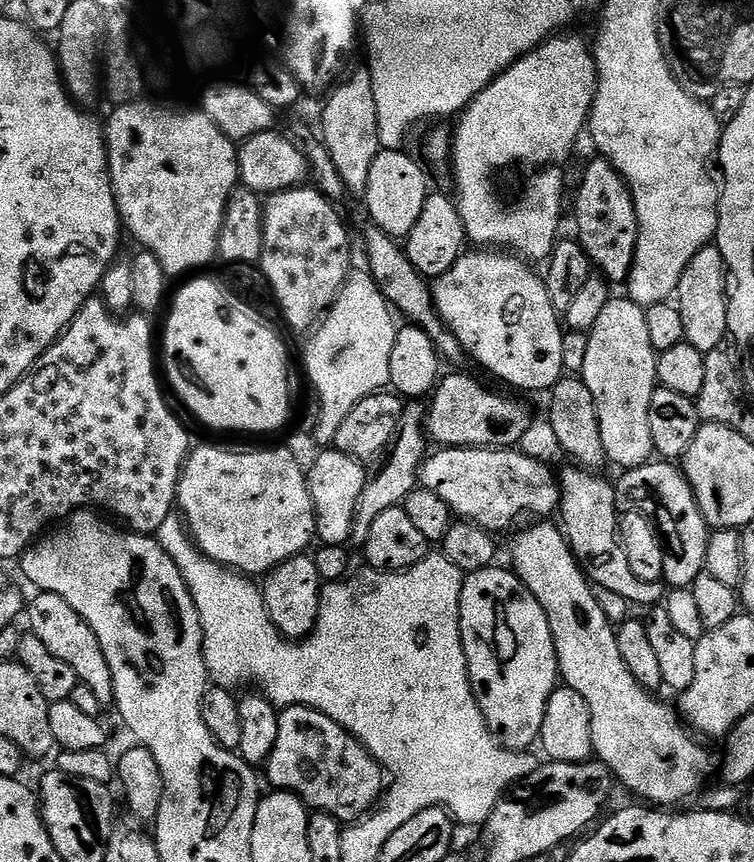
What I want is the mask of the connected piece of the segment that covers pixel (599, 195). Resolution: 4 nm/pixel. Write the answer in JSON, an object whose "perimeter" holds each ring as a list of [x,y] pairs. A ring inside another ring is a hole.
{"perimeter":[[[595,158],[584,168],[580,176],[580,189],[576,192],[575,239],[588,255],[593,269],[608,281],[609,285],[623,285],[628,279],[634,254],[638,246],[638,214],[634,210],[634,198],[630,186],[618,174],[614,165],[603,158]]]}

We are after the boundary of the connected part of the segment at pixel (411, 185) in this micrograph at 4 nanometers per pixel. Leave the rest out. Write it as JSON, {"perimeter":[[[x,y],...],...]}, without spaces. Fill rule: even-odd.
{"perimeter":[[[381,150],[370,166],[369,184],[362,197],[368,203],[368,216],[373,225],[393,238],[407,238],[422,214],[422,206],[430,194],[428,180],[420,169],[421,161],[407,156],[404,150]]]}

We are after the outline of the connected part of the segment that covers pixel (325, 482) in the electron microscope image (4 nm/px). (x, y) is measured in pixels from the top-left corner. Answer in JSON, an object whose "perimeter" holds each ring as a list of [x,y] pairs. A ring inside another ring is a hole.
{"perimeter":[[[320,450],[316,461],[307,465],[308,489],[316,511],[316,536],[321,545],[347,545],[351,541],[358,498],[368,484],[369,473],[364,472],[364,468],[365,465],[350,454],[335,450]]]}

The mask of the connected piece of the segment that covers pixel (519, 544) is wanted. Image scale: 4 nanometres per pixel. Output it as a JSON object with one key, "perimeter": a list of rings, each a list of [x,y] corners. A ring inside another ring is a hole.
{"perimeter":[[[540,522],[537,528],[530,530],[531,528],[525,529],[524,534],[517,536],[516,541],[512,544],[512,560],[514,565],[514,571],[524,585],[530,590],[530,594],[534,594],[534,598],[538,598],[538,606],[542,606],[542,610],[546,610],[546,622],[550,622],[550,634],[554,638],[554,646],[556,647],[556,663],[558,665],[559,675],[562,677],[563,683],[569,688],[578,690],[578,694],[582,694],[582,698],[586,698],[586,706],[590,706],[590,730],[592,731],[592,751],[595,759],[599,763],[604,764],[609,773],[617,781],[621,780],[630,791],[636,796],[641,796],[641,801],[647,802],[652,806],[659,806],[661,809],[668,810],[673,806],[680,806],[687,796],[690,798],[696,798],[706,788],[709,783],[708,776],[715,777],[718,772],[718,756],[711,752],[707,748],[703,739],[697,738],[694,735],[693,729],[689,728],[684,723],[679,711],[675,707],[672,708],[668,704],[663,704],[662,701],[656,700],[657,698],[653,693],[647,692],[640,685],[639,682],[634,678],[634,674],[630,674],[630,670],[626,666],[626,662],[622,662],[622,654],[618,654],[618,642],[616,641],[616,628],[614,627],[613,621],[606,618],[606,614],[602,610],[602,606],[598,602],[596,597],[596,588],[590,583],[585,569],[582,567],[576,555],[572,553],[572,548],[568,544],[568,538],[564,535],[563,531],[559,527],[556,528],[552,522]]]}

